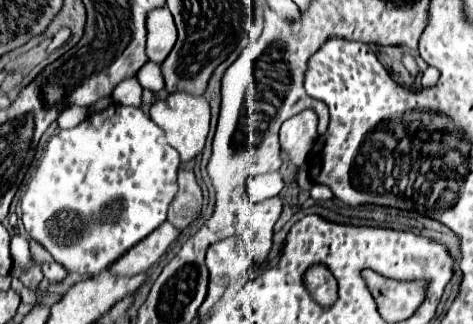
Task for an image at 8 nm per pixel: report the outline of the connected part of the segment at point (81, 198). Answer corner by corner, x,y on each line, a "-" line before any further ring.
112,103
104,111
92,113
74,129
60,131
50,139
22,197
24,229
66,271
98,275
166,221
166,209
178,191
178,165
176,149
166,143
164,131
150,117
138,107

